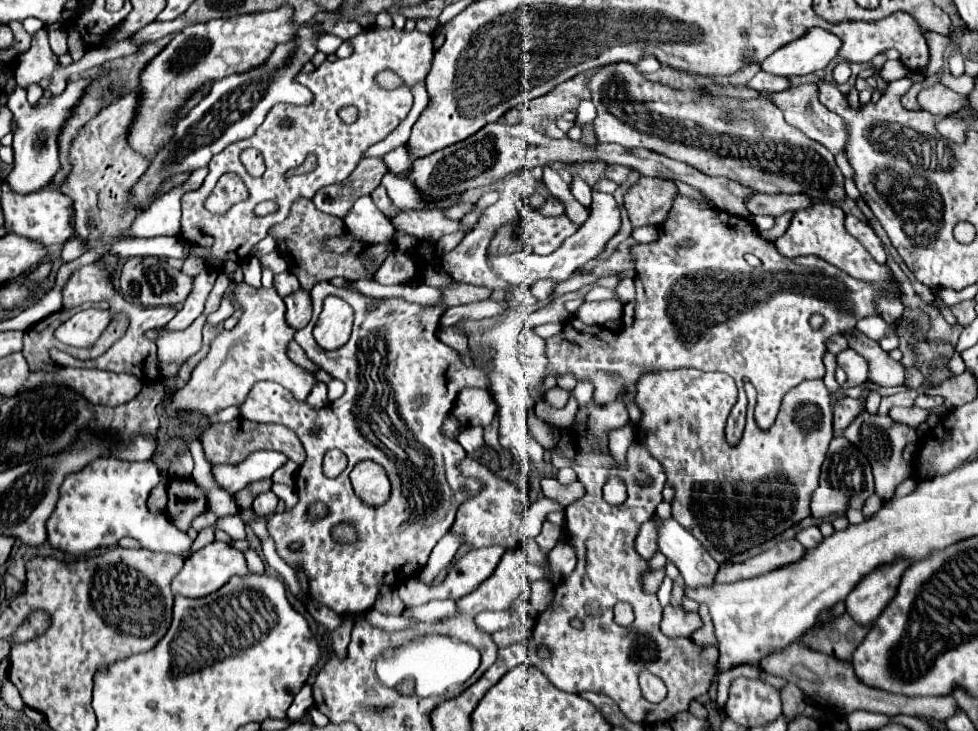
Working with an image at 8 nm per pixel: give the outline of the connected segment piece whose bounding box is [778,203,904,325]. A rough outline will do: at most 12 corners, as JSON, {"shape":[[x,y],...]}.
{"shape":[[832,203],[796,211],[778,251],[816,255],[854,279],[882,287],[878,315],[902,317],[888,265],[844,229]]}

